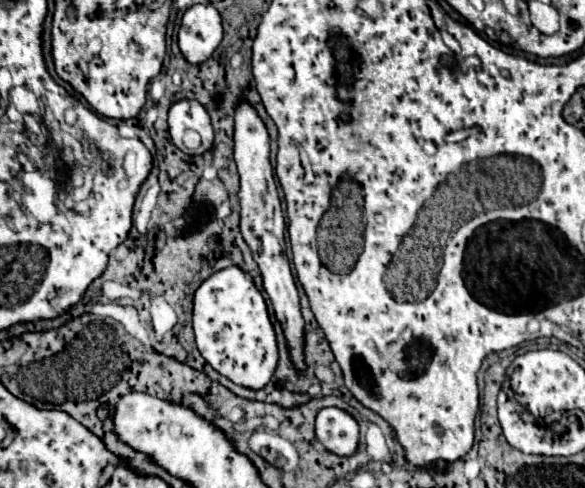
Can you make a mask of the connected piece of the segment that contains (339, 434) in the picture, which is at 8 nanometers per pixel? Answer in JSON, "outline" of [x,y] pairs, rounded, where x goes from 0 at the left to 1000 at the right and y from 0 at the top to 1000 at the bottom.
{"outline":[[[550,836],[544,844],[538,889],[557,922],[578,934],[598,934],[612,918],[612,865],[578,836]]]}

